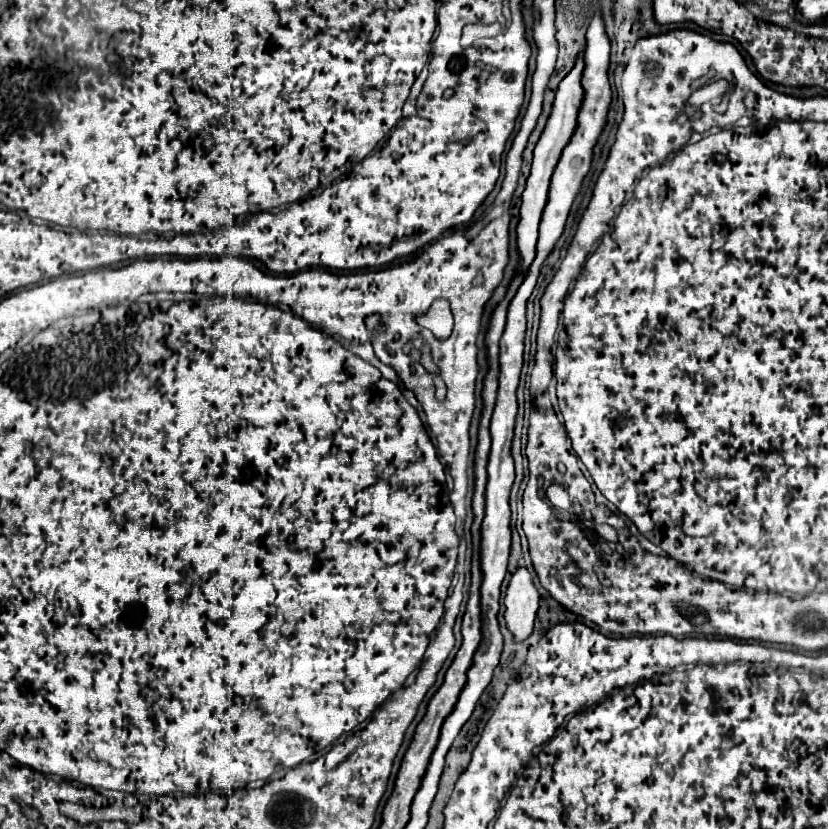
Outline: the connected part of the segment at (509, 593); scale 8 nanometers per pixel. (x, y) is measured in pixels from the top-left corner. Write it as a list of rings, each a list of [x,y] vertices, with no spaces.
[[[518,564],[518,570],[512,576],[504,598],[506,626],[516,642],[522,642],[532,634],[538,612],[538,600],[540,596],[536,586],[532,584],[532,576],[522,564]]]

